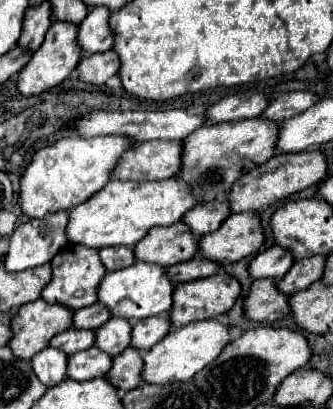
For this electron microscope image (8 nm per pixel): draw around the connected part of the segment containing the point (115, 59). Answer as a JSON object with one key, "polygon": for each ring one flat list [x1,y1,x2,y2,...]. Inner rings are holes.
{"polygon":[[103,51,103,53,93,53,85,55,79,61,79,79,85,83,93,85,105,85,109,77,113,77,121,67,119,55,115,51]]}

